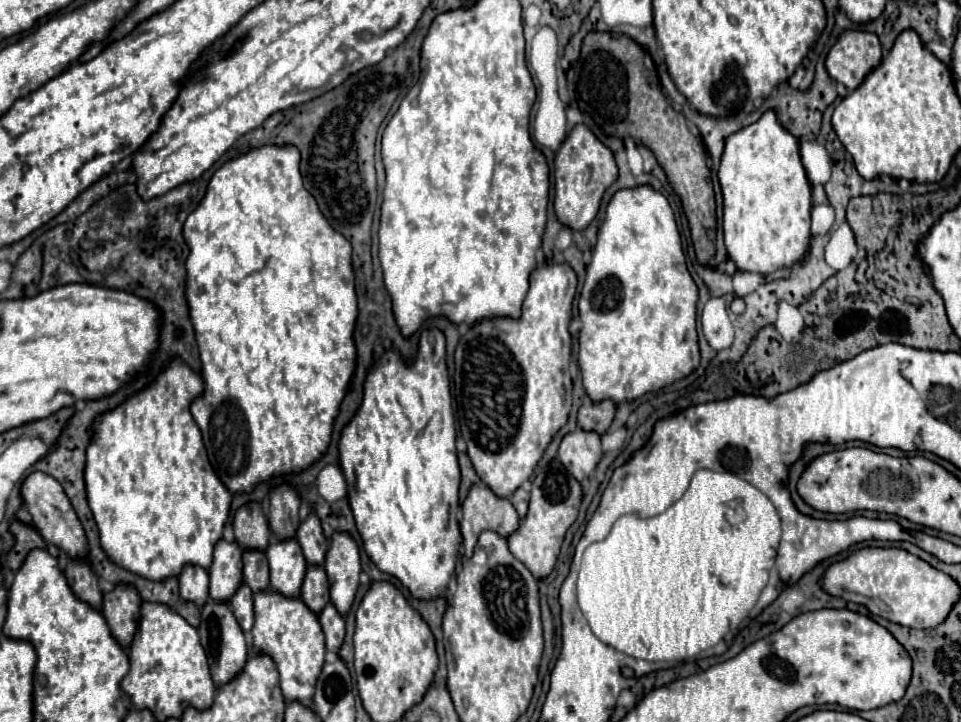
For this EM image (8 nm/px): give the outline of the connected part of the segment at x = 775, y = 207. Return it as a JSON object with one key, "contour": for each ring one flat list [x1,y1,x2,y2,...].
{"contour":[[767,111,757,123,733,133,727,139,719,167,719,183,723,189,723,229,729,259,739,271,769,275,777,269,799,263,809,251,811,221,811,185,799,157,799,141,783,129,773,111]]}

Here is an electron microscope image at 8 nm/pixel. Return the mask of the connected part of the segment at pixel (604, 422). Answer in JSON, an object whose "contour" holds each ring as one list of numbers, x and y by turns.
{"contour":[[601,401,601,403,589,403,579,409,577,423,583,431,595,431,603,435,611,421,615,417,615,403,613,401]]}

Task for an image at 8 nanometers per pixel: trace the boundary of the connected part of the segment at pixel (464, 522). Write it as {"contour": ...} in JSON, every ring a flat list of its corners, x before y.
{"contour":[[473,485,467,499,463,501,461,505,461,511,463,511,463,519,461,519,461,533,463,533,463,557,469,559,473,555,473,549,475,549,475,543,479,539,479,535,483,531,495,531,499,533,501,537,509,537,511,531,517,531,521,519,515,511,515,507,511,505,509,499,501,499,497,497,489,487,485,485]]}

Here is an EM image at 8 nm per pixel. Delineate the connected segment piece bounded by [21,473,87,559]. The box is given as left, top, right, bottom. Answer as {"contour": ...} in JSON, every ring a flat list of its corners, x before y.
{"contour":[[31,473,21,487,21,495,35,527,51,547,65,551,67,555,71,555,71,559,75,559,75,555,83,555,83,559,87,559,87,537,83,525,79,523,79,517,75,515,75,509,71,507,71,501,67,499,63,487,55,479,45,473]]}

